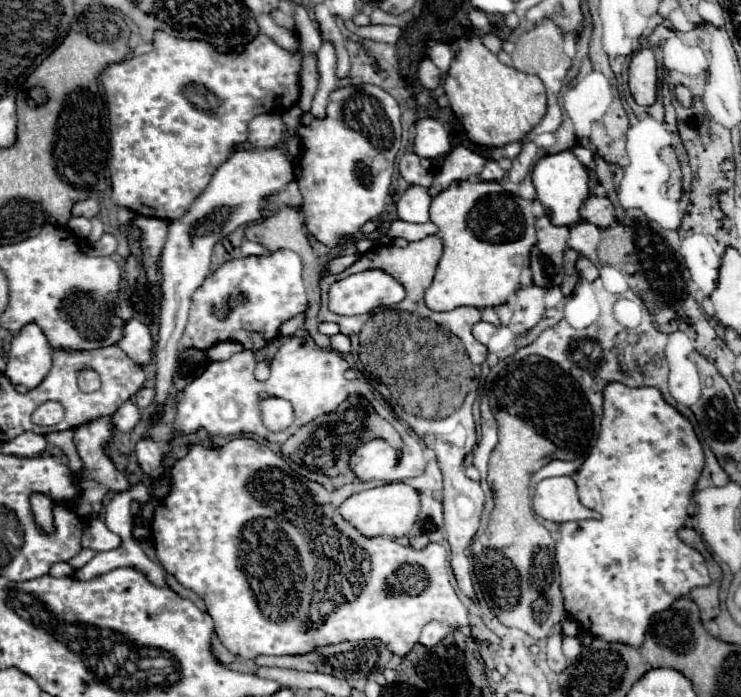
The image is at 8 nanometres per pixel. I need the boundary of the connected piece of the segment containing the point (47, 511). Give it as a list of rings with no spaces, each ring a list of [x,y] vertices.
[[[32,495],[30,497],[30,503],[32,503],[32,511],[36,515],[36,523],[42,527],[42,531],[50,533],[54,527],[52,527],[52,501],[46,497],[46,495]]]

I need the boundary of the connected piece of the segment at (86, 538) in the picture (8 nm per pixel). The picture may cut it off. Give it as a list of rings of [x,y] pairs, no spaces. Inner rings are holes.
[[[98,517],[88,523],[82,535],[82,545],[94,551],[110,551],[110,549],[116,549],[120,543],[122,539],[118,539],[118,535],[114,535]]]

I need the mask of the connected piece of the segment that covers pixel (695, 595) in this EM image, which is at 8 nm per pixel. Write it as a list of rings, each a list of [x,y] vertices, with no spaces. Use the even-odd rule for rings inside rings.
[[[710,583],[708,587],[696,587],[690,597],[698,603],[700,607],[700,615],[702,615],[702,621],[710,621],[714,617],[718,617],[720,613],[720,599],[718,599],[718,591],[720,591],[720,585],[718,583]]]

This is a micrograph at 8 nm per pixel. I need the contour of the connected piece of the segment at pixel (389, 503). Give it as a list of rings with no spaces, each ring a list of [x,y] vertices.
[[[386,483],[374,489],[366,489],[362,493],[356,493],[348,497],[340,507],[340,515],[350,521],[362,535],[366,537],[376,537],[376,535],[386,535],[392,539],[408,535],[410,527],[418,519],[420,511],[420,493],[406,485],[406,483]]]

